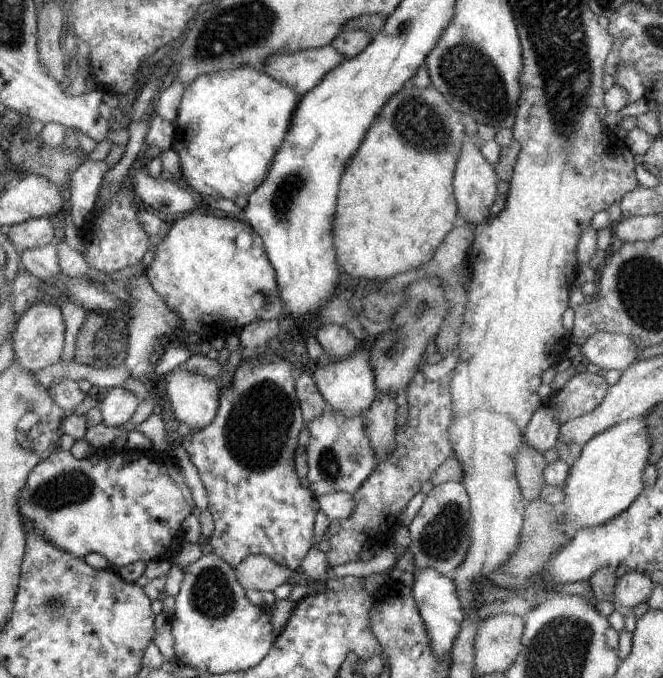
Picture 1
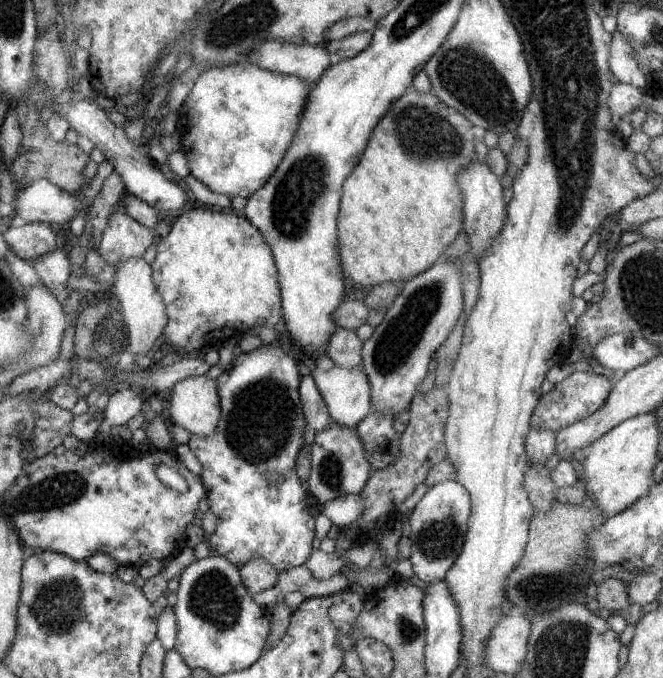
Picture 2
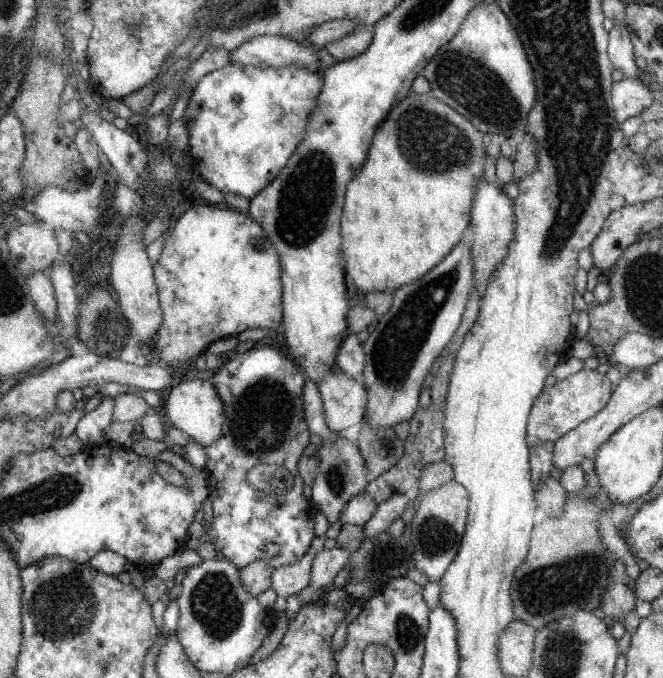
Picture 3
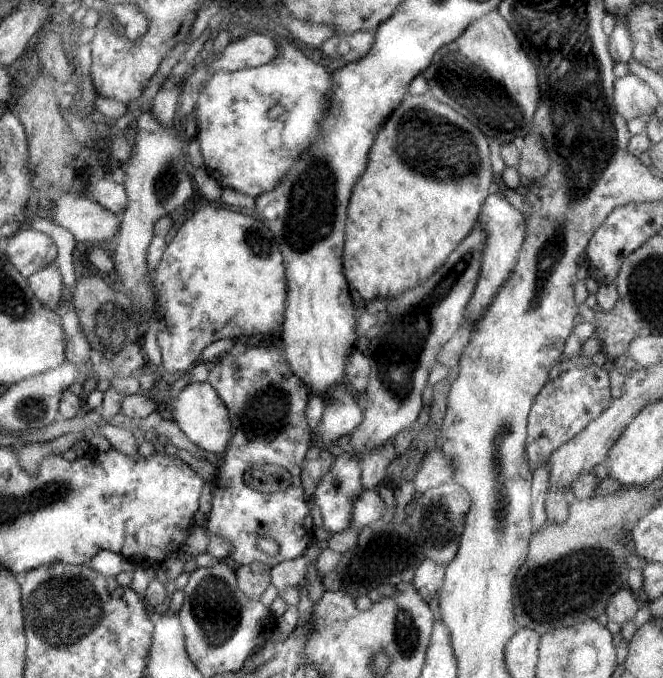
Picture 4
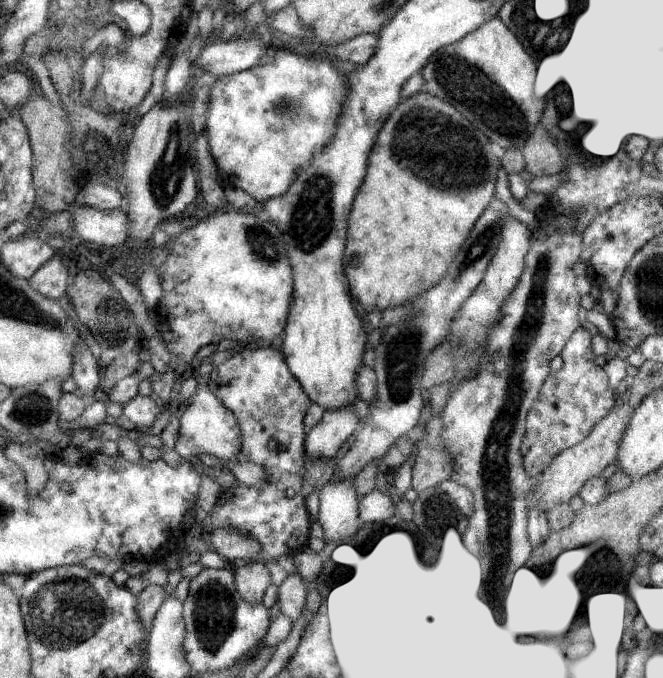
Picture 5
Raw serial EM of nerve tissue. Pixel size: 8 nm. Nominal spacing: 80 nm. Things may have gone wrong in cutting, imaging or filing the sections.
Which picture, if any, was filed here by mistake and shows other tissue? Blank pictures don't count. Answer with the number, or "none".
none

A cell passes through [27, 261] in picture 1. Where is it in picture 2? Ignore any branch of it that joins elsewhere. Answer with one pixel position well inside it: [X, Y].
[54, 270]

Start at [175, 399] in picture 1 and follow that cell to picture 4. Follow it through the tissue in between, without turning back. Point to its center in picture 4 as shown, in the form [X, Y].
[200, 413]

